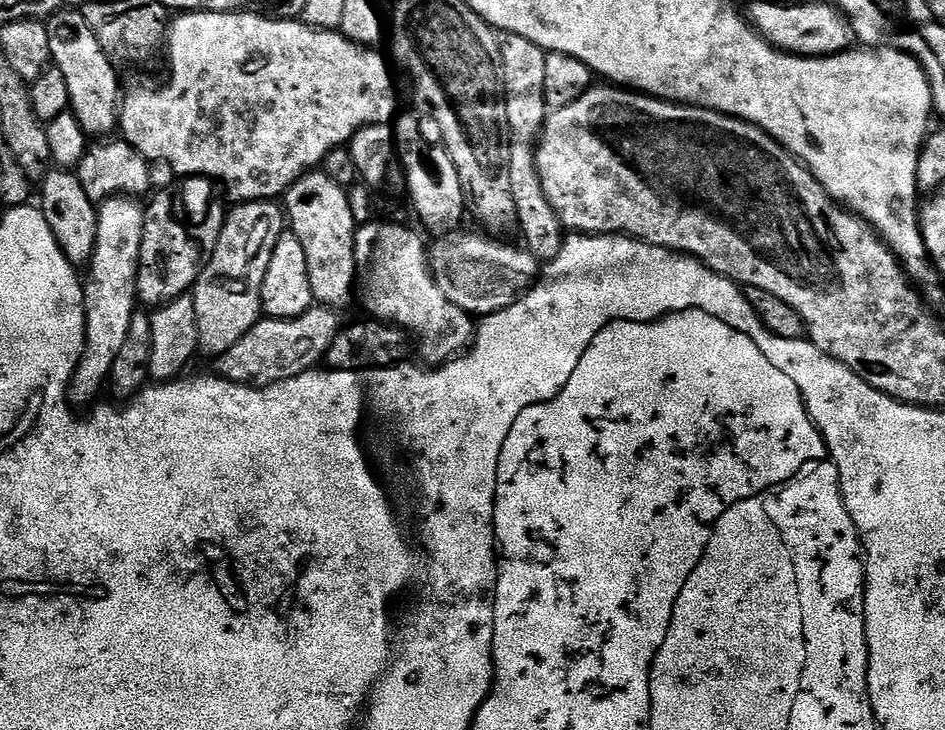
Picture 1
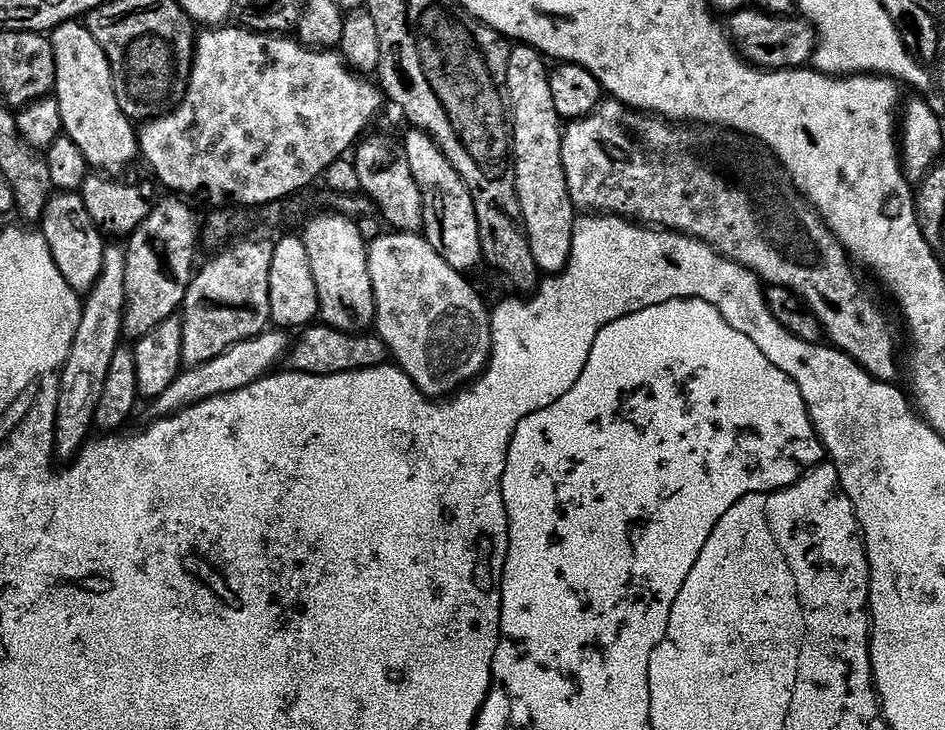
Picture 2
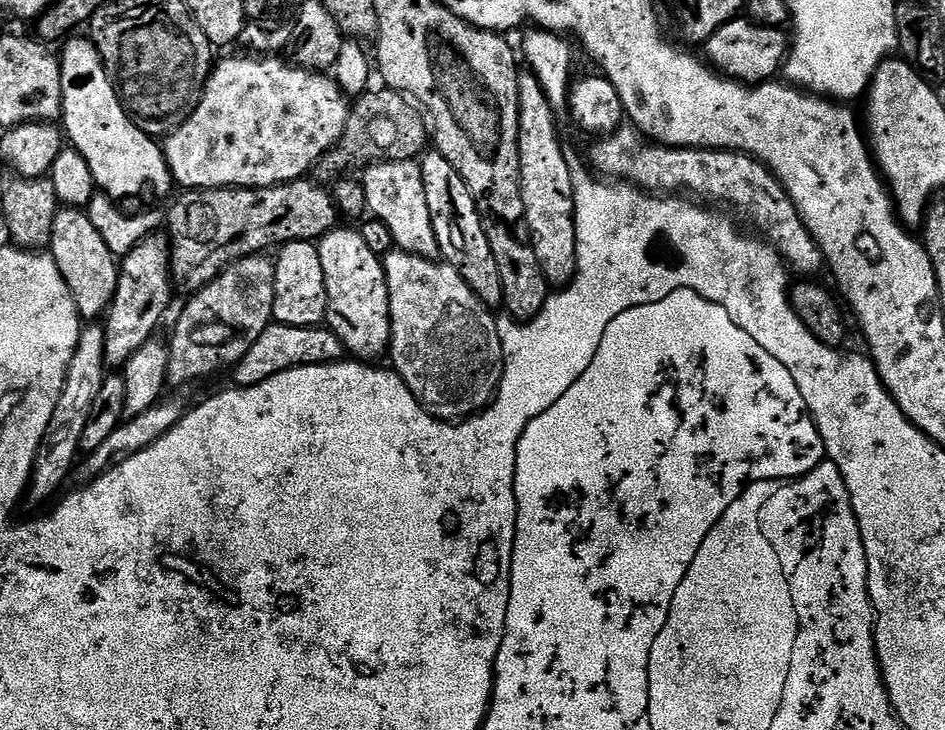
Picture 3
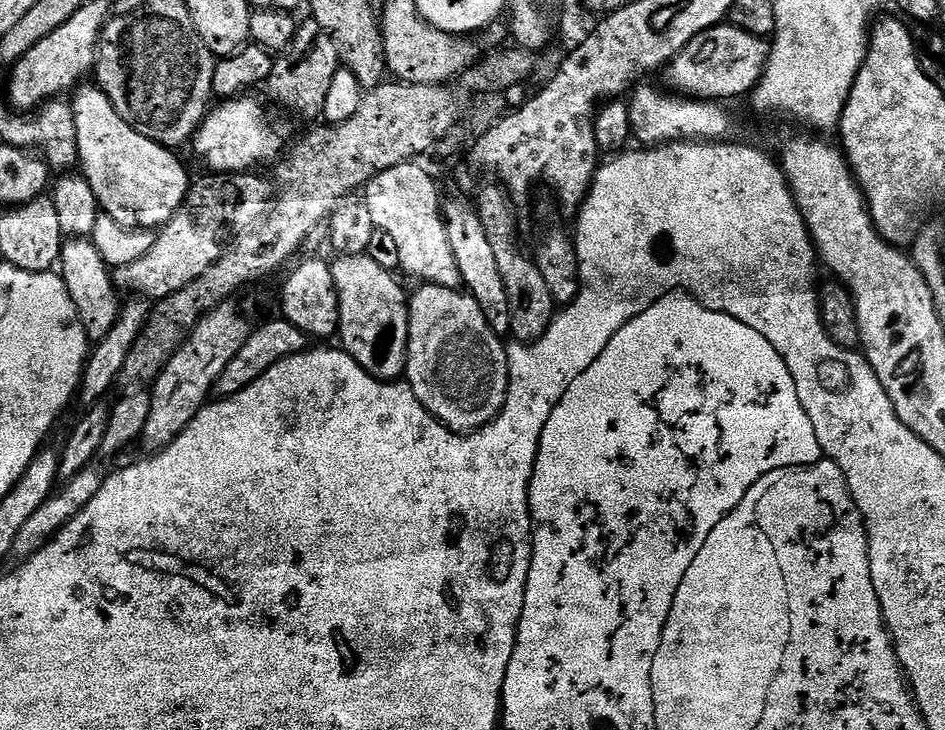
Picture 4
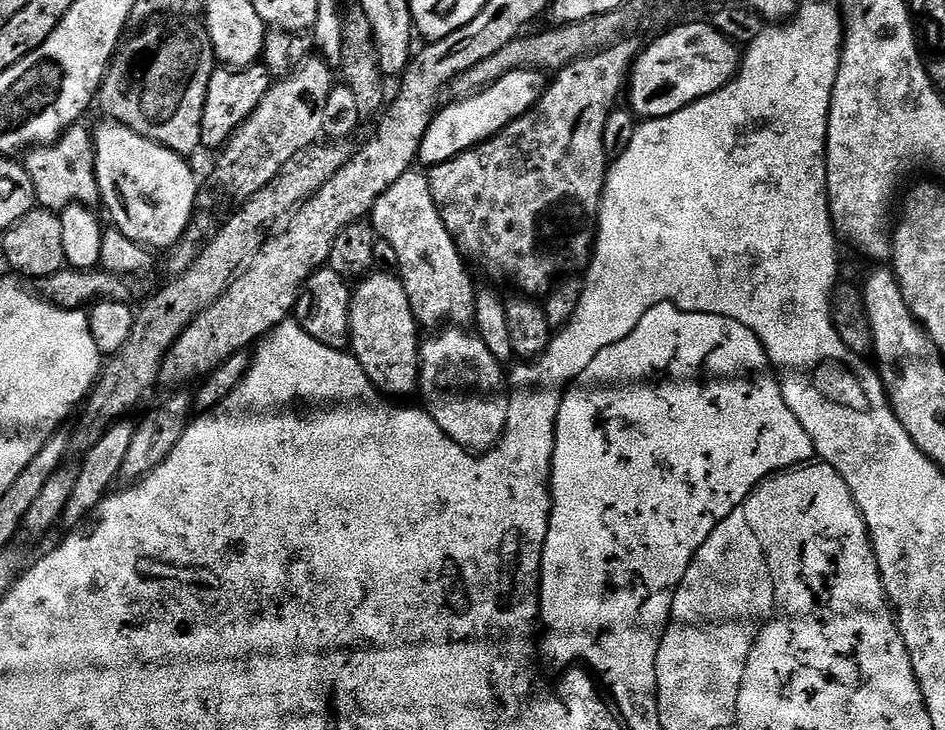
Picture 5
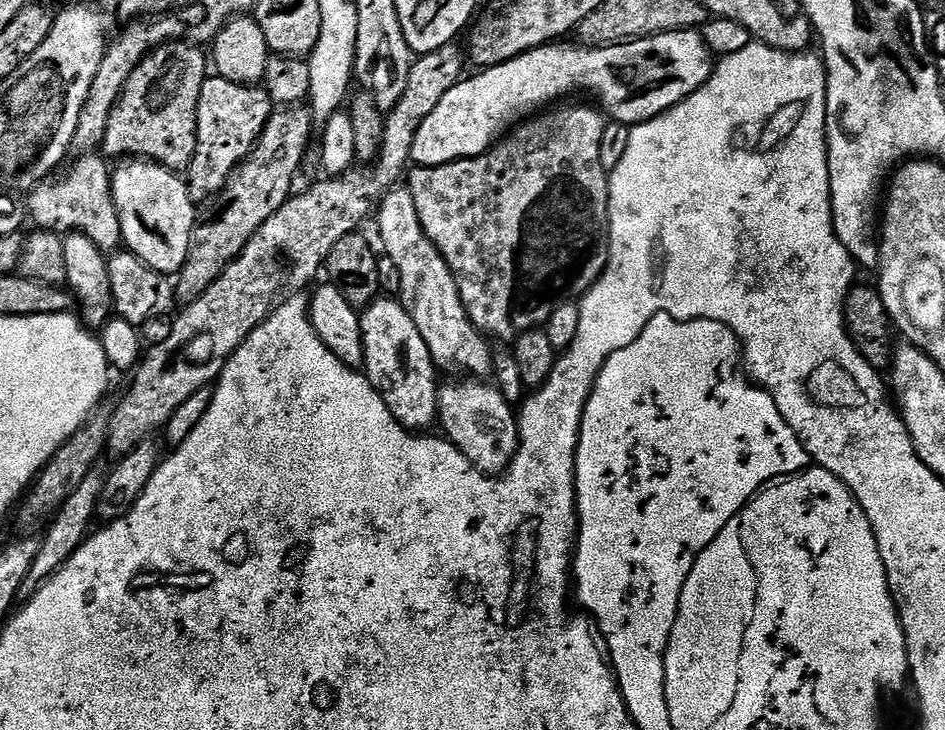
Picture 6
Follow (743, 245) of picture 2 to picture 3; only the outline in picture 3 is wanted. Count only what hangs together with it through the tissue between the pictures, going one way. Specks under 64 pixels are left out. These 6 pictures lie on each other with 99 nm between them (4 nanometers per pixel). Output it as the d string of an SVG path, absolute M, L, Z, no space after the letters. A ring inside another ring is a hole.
M621 126L621 128L619 128L618 131L612 133L612 135L597 139L595 143L596 145L594 145L592 148L593 165L591 164L591 167L595 169L595 171L599 173L601 177L615 178L617 181L620 182L634 184L637 188L649 194L676 194L679 193L676 191L681 188L681 190L684 191L681 193L691 194L693 197L701 196L701 198L696 198L699 198L701 201L704 202L712 202L708 200L725 200L726 203L733 204L733 206L736 207L736 212L738 215L745 216L745 218L748 219L749 222L757 228L757 230L755 229L755 231L759 233L759 235L763 237L763 239L767 241L767 243L771 244L777 252L779 252L782 259L784 259L784 263L788 265L789 269L791 269L793 273L801 272L801 274L804 275L801 277L808 278L811 277L808 276L811 274L811 272L816 272L819 270L820 264L822 268L820 247L816 244L816 239L814 239L814 237L810 234L810 230L808 229L808 227L804 225L804 220L798 214L798 210L794 206L794 202L791 200L791 198L788 197L788 195L786 194L786 190L780 184L779 180L776 179L775 174L770 171L769 168L767 168L764 164L760 163L760 161L757 160L756 157L747 156L745 152L730 152L727 150L717 150L715 148L665 148L663 144L655 143L649 140L647 136L643 136L642 133L637 128L635 128L635 126Z

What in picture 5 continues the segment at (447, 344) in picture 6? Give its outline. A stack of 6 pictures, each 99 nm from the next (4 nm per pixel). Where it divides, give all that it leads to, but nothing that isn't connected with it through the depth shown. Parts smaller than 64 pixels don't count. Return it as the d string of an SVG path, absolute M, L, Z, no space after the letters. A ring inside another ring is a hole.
M423 171L402 174L402 178L378 198L370 213L370 223L377 237L394 246L398 254L398 279L404 284L406 298L410 298L417 325L424 327L425 324L432 328L428 330L436 330L444 325L468 326L475 321L478 288L472 285L464 269L466 261L440 218L428 177Z

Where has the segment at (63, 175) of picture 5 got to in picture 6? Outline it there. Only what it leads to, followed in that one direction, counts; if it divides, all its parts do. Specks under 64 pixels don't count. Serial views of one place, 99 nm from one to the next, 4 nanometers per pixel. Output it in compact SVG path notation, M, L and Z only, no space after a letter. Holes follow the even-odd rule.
M100 154L82 156L71 161L72 169L61 180L36 185L26 196L26 212L31 223L33 220L42 232L81 232L105 254L117 251L122 244L122 222L112 197L113 169L107 163Z

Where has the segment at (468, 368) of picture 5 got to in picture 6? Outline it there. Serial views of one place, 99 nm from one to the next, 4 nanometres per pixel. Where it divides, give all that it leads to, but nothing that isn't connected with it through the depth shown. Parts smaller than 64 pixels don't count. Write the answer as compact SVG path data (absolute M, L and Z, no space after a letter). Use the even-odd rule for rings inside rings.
M460 378L457 384L439 385L438 424L444 427L443 435L461 454L474 465L479 472L485 474L503 474L510 465L520 445L520 426L517 413L506 402L495 383L485 382L480 378Z

